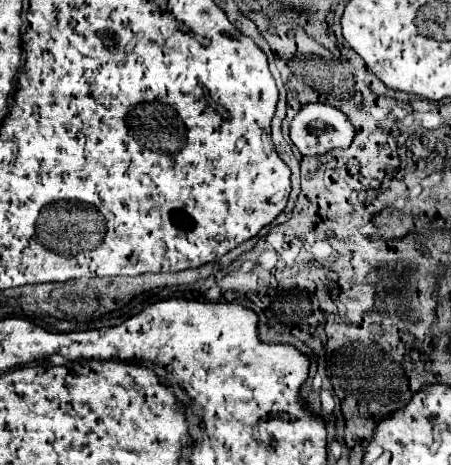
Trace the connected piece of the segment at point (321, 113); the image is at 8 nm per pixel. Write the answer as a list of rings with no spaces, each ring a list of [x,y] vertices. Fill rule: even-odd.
[[[305,104],[291,120],[291,140],[303,156],[321,156],[333,148],[349,148],[355,126],[331,104]]]

